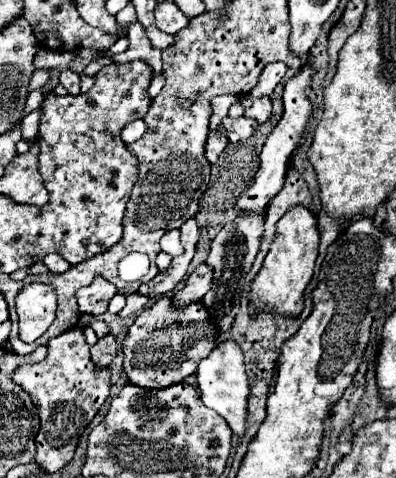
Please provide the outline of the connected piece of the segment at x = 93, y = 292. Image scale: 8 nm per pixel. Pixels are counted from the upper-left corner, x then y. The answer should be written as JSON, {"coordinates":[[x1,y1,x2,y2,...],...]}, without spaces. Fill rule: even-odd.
{"coordinates":[[96,277,92,285,82,287,76,293,78,309,80,309,80,313,88,313,88,315,98,317,98,315,106,313,108,303,114,295,116,295,116,287,110,281,106,281,104,277]]}

